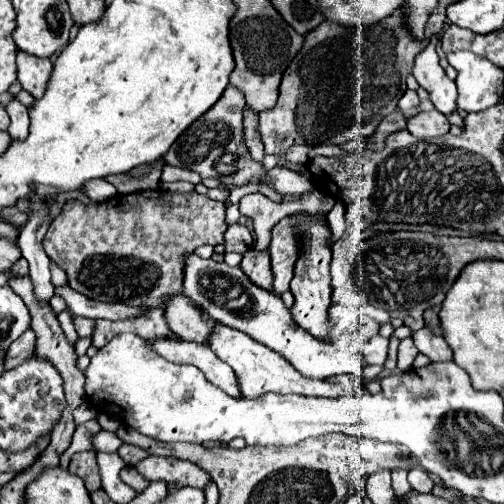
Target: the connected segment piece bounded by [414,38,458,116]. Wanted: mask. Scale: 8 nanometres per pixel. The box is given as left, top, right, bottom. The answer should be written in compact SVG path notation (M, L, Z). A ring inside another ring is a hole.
M432 38L432 42L416 56L416 64L414 64L414 76L418 80L418 84L428 90L430 100L434 104L434 108L438 112L442 112L444 116L450 116L452 112L456 112L456 98L458 98L458 90L454 80L450 80L444 72L444 68L438 64L438 54L436 54L436 42Z

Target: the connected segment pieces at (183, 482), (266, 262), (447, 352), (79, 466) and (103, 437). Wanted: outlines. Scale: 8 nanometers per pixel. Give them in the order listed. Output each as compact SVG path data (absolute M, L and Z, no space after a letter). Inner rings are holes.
M148 456L146 460L138 462L138 472L154 482L166 482L168 486L174 484L178 488L184 486L192 486L192 488L200 488L204 490L210 484L208 472L200 470L196 464L188 462L188 460L168 460L168 458L160 458L160 456Z
M248 250L242 258L240 268L244 270L244 274L260 288L264 290L272 290L272 282L274 282L274 274L270 268L270 254L262 252L262 250Z
M420 328L416 334L412 334L412 338L414 338L418 352L428 356L430 360L434 362L452 360L452 350L446 344L446 340L442 336L436 336L430 328Z
M80 452L80 454L74 454L74 456L70 458L68 470L70 470L72 474L80 476L80 478L86 482L88 492L102 490L100 472L98 472L98 464L96 464L96 454L94 454L94 452Z
M100 432L92 442L96 452L116 452L124 444L114 432Z

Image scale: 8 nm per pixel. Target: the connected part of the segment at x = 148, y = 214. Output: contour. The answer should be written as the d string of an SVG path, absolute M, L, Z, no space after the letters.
M144 190L138 194L118 194L100 204L82 204L68 200L62 212L54 218L50 232L44 236L44 252L68 276L72 290L102 302L120 302L128 306L154 304L162 296L178 294L184 280L184 254L192 254L198 246L218 246L226 230L226 204L210 200L198 192L168 192Z

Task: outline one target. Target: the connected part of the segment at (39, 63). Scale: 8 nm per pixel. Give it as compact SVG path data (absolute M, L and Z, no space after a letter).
M18 52L18 80L26 92L30 92L36 100L44 96L46 84L52 74L52 62L40 60L36 56L28 56L26 52Z

